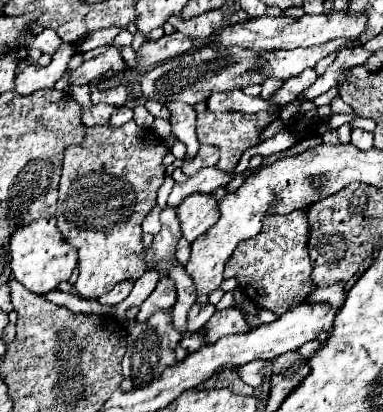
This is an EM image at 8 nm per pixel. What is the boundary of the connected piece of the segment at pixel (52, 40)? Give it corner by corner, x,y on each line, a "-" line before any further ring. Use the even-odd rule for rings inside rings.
48,28
32,38
27,35
21,35
21,41
27,41
27,49
37,48
41,50
43,54
50,56
52,56
62,44
62,40
55,31

